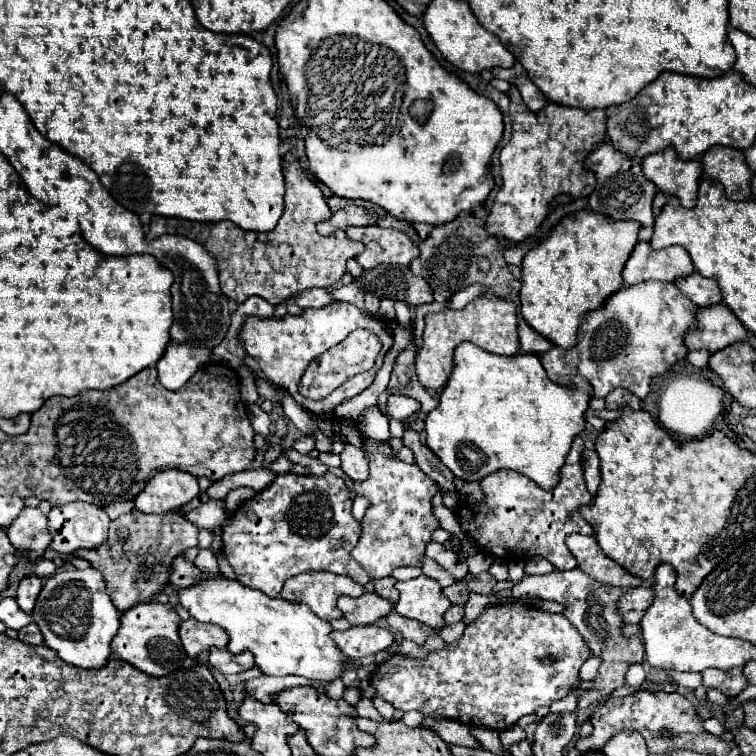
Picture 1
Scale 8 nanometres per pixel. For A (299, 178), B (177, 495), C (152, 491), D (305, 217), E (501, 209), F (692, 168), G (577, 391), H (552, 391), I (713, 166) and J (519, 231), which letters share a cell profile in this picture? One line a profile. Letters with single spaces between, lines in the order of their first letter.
A D
B C
E J
F
G H
I

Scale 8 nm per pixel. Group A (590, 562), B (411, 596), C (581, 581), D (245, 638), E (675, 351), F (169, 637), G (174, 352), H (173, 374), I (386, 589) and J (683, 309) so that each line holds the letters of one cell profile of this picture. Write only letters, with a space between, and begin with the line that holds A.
A
B
C
D
E J
F
G H
I

